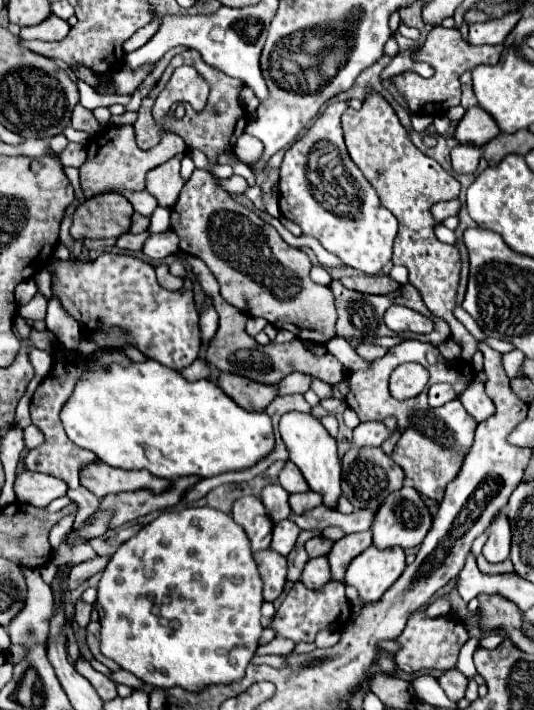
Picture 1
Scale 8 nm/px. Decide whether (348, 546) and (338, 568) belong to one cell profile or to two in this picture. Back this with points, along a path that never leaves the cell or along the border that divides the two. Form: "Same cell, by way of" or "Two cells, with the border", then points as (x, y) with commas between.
Same cell, by way of (342, 557)

